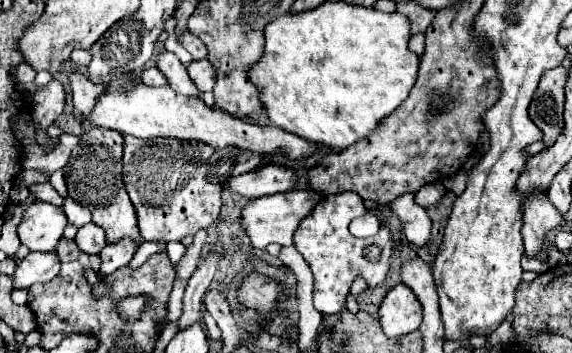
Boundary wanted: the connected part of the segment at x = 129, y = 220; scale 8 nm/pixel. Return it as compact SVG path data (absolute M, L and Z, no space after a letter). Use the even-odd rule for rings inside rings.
M104 127L88 129L82 135L82 143L74 147L70 161L64 167L68 197L90 209L92 221L106 233L106 243L116 243L122 237L140 241L136 211L122 181L122 143L124 141L118 131L110 131Z

